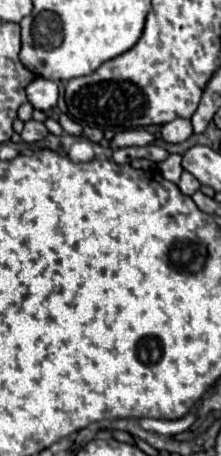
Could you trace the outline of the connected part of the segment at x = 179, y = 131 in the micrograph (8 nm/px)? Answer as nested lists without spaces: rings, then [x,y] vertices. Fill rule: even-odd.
[[[175,118],[161,126],[161,138],[165,142],[183,142],[193,134],[193,126],[185,118]]]

